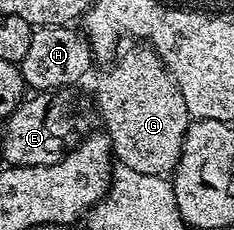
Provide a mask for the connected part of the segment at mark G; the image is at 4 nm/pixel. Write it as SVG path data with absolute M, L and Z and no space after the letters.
M130 45L109 64L110 67L98 79L94 99L98 102L98 115L102 118L104 134L110 138L111 154L115 160L129 169L154 176L169 176L178 167L180 153L183 152L186 130L190 128L191 118L188 105L176 85L176 81L162 63L162 58L149 45Z

